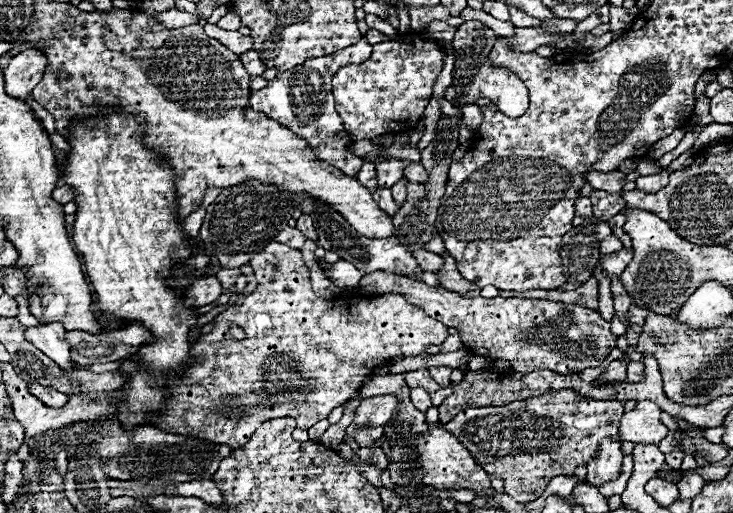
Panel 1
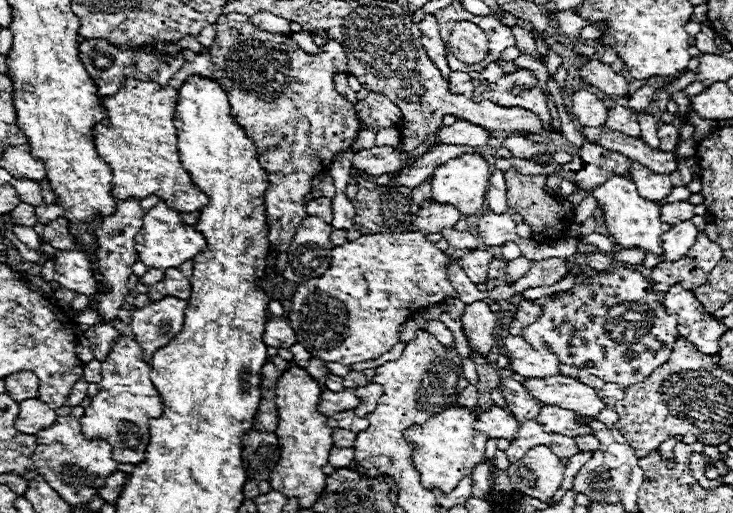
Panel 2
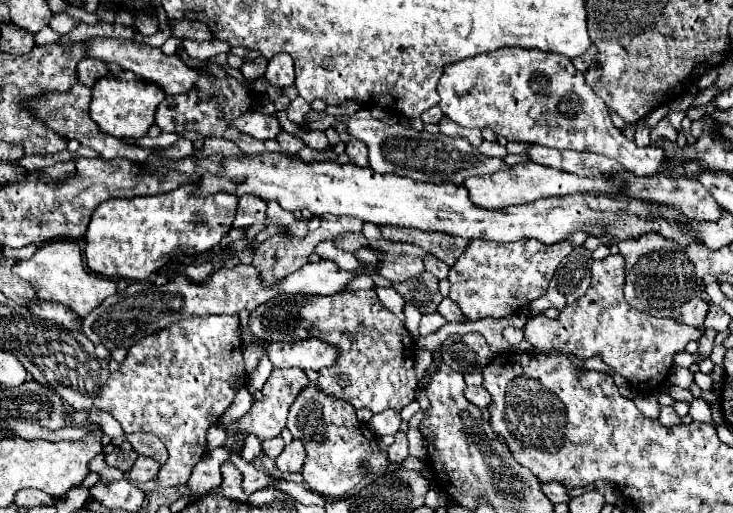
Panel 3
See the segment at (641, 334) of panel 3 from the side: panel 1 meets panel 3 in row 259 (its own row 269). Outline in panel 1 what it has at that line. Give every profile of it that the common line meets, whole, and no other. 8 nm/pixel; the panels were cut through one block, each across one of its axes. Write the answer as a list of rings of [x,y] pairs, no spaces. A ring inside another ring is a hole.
[[[622,248],[622,250],[614,252],[614,254],[608,254],[608,256],[602,260],[602,268],[604,268],[604,272],[606,272],[610,278],[612,278],[612,276],[620,276],[622,270],[624,270],[624,266],[628,266],[630,258],[632,258],[632,250]]]

